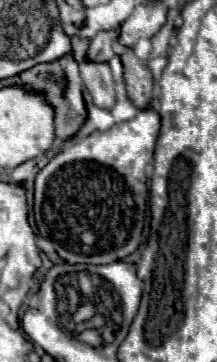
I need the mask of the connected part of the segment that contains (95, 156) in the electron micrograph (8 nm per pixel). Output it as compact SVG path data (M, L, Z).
M146 107L132 121L70 143L36 175L36 225L40 235L54 243L62 259L68 263L104 265L136 251L148 217L146 165L152 161L158 135L160 115L152 107Z

